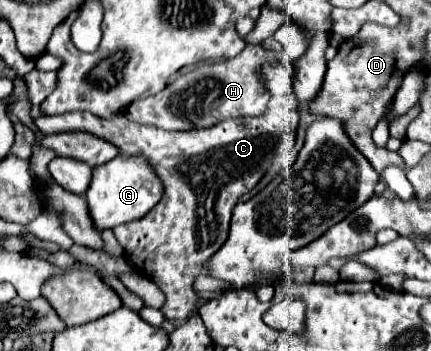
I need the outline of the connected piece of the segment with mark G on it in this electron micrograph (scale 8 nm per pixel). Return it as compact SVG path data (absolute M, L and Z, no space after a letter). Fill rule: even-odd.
M115 157L109 163L103 163L93 169L91 185L85 193L91 221L95 223L97 231L115 229L121 223L135 221L147 215L161 199L163 185L141 157Z

